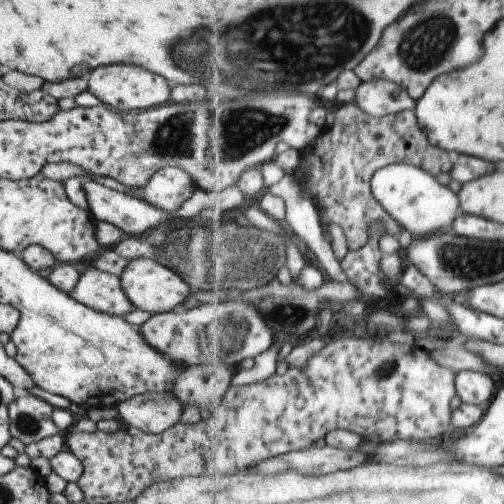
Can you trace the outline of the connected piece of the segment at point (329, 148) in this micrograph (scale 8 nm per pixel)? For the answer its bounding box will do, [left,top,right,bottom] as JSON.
[295,102,457,250]

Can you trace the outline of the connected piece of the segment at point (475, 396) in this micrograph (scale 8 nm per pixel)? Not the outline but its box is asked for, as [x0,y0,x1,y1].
[456,370,496,406]

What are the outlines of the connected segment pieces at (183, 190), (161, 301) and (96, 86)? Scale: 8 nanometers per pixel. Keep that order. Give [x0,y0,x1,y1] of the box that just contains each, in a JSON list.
[[144,166,197,213],[119,256,192,315],[87,64,171,113]]

